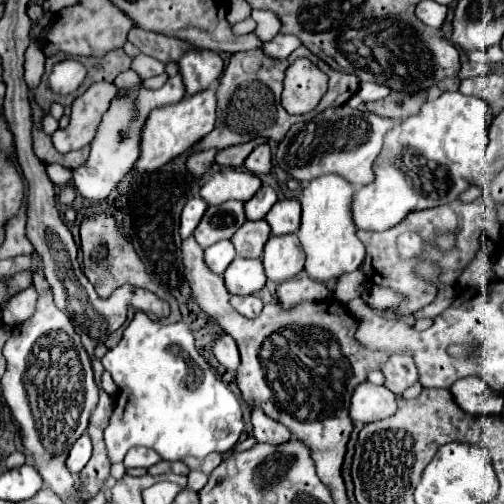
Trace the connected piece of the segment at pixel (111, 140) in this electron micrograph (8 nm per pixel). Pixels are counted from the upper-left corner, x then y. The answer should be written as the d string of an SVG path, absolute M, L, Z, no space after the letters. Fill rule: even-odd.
M120 73L114 85L118 93L116 93L116 99L110 103L108 111L102 115L96 137L90 143L90 157L82 167L72 171L72 183L76 191L90 201L102 201L104 197L108 197L116 189L118 181L134 167L140 155L142 127L150 111L162 105L178 103L186 95L186 87L180 73L174 77L168 77L166 85L160 89L142 87L142 79L136 73ZM120 91L124 91L124 95L120 95Z

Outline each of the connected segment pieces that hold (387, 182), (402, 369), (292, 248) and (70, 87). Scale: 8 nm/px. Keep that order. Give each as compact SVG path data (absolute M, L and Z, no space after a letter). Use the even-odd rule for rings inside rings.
M446 91L440 97L426 101L420 113L388 131L382 153L374 163L376 179L370 185L360 187L354 195L352 219L356 227L366 231L386 231L412 211L456 201L460 193L468 189L470 167L486 151L492 119L494 115L484 99L466 97L460 91Z
M390 357L380 371L384 373L386 381L384 385L394 393L394 395L402 395L408 387L412 387L414 383L418 383L418 367L414 363L414 359L410 357Z
M296 233L288 235L272 235L264 247L262 263L266 269L266 277L282 283L304 269L304 251Z
M60 61L52 67L52 73L48 77L50 91L54 95L70 95L72 91L76 91L76 85L82 85L86 74L87 71L80 61Z

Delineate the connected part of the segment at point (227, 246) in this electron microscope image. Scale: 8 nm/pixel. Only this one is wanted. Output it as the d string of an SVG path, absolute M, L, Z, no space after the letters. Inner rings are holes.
M218 241L208 249L204 249L204 263L218 275L226 271L226 267L232 263L234 257L236 257L236 251L232 241Z

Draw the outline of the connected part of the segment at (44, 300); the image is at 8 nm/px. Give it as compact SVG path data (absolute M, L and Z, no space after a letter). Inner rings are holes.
M42 291L38 295L34 315L26 319L24 323L12 327L10 339L6 341L2 353L6 357L6 373L2 377L2 395L14 419L20 423L22 445L26 453L32 457L32 465L38 469L48 489L52 489L62 501L68 501L76 493L76 477L66 467L66 455L70 447L76 443L76 439L88 427L88 417L98 403L98 387L94 383L92 365L80 341L80 335L74 331L70 319L60 309L56 309L52 301L52 291Z

